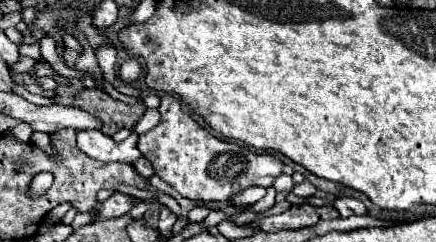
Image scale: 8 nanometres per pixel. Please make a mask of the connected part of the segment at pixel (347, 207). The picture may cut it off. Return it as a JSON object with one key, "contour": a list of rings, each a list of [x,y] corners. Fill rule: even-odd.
{"contour":[[[339,197],[335,201],[335,209],[339,211],[341,217],[349,217],[349,215],[365,215],[367,209],[361,201],[357,199],[351,199],[351,197]]]}

